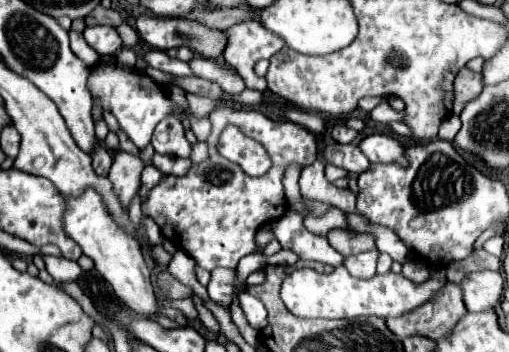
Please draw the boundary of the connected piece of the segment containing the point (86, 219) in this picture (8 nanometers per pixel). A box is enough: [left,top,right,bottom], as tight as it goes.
[62,187,189,327]

